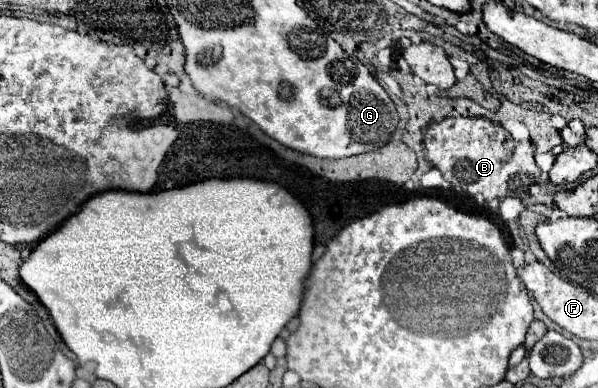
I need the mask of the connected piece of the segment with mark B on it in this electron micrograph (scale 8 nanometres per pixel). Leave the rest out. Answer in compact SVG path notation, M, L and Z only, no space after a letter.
M445 118L427 126L423 140L427 160L443 172L455 190L471 196L481 194L485 200L517 196L525 198L533 184L541 182L541 170L533 158L533 144L515 140L501 124L487 118Z

